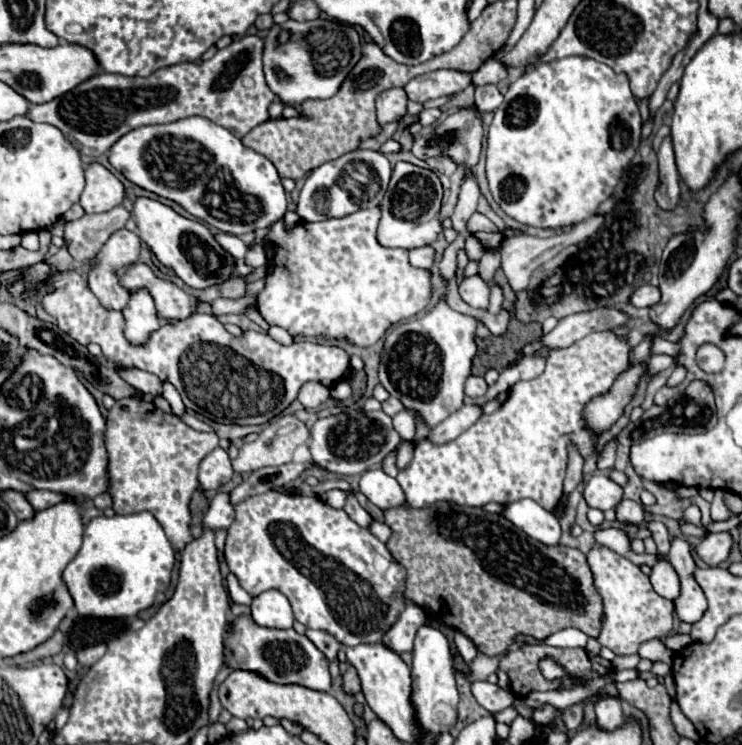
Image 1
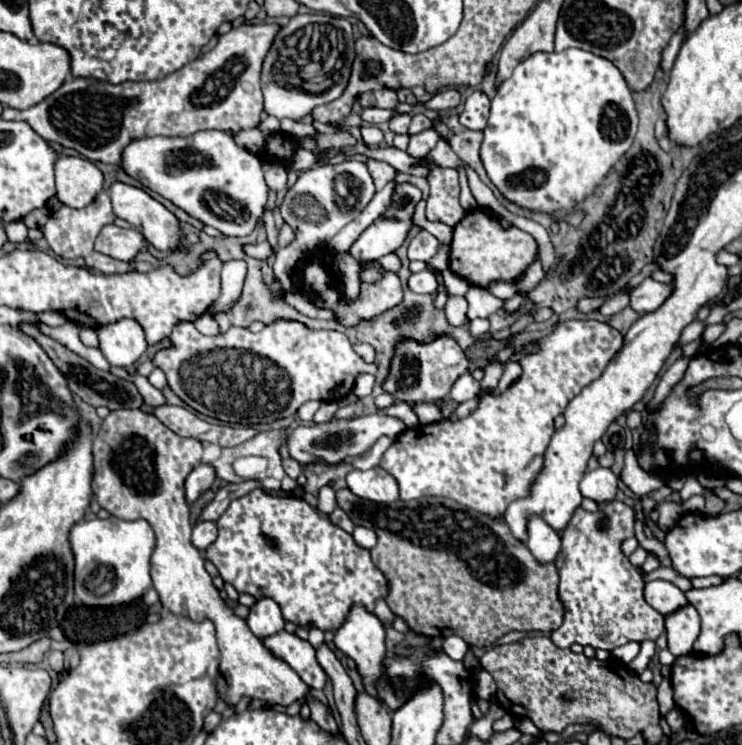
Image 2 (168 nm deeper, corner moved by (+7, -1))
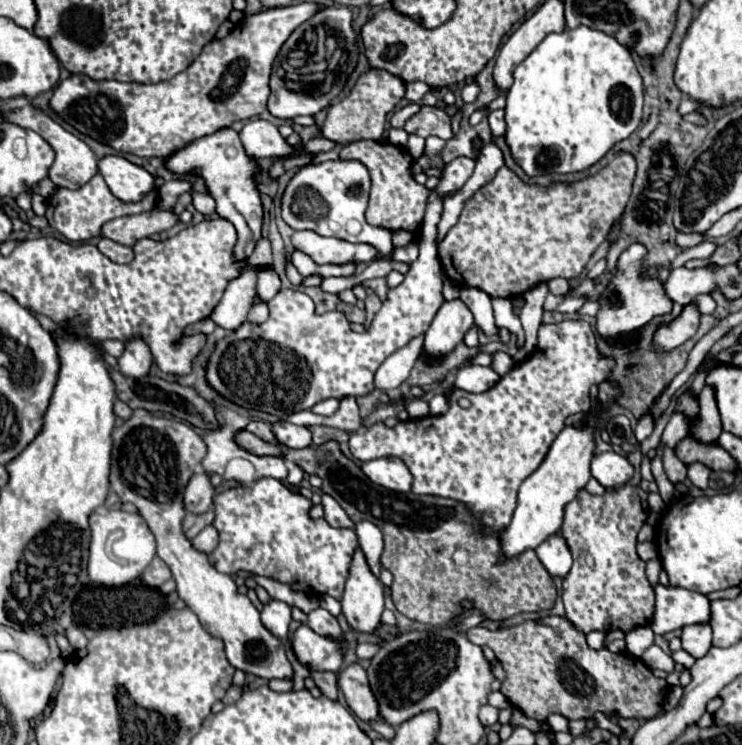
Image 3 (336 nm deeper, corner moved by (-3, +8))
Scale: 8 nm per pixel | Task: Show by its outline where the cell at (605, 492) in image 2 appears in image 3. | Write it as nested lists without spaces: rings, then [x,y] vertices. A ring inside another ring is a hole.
[[[604,452],[594,456],[592,460],[592,476],[604,486],[604,488],[616,488],[624,486],[634,474],[634,468],[626,460],[626,456],[616,452]]]

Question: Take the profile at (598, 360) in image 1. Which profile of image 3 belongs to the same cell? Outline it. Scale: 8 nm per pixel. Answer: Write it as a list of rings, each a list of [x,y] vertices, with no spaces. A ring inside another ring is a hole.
[[[564,320],[558,324],[542,324],[538,330],[538,346],[536,352],[514,366],[508,374],[500,378],[496,386],[482,394],[470,394],[464,390],[454,390],[450,398],[450,410],[444,416],[426,416],[416,420],[398,422],[394,428],[386,428],[384,424],[374,424],[372,428],[364,428],[360,424],[358,404],[354,396],[342,398],[340,408],[330,416],[318,416],[310,410],[296,412],[288,416],[288,422],[300,426],[334,426],[340,430],[352,432],[350,436],[350,452],[360,462],[396,456],[400,458],[414,476],[412,492],[414,494],[434,494],[434,496],[448,496],[472,506],[472,510],[482,516],[482,524],[492,530],[504,530],[510,524],[510,516],[514,514],[514,504],[518,496],[520,484],[540,466],[544,460],[552,440],[558,432],[566,426],[566,418],[570,414],[580,414],[590,408],[590,388],[604,382],[614,368],[614,358],[602,356],[596,346],[596,336],[592,326],[586,320]],[[460,398],[468,398],[470,406],[462,408],[458,404]]]

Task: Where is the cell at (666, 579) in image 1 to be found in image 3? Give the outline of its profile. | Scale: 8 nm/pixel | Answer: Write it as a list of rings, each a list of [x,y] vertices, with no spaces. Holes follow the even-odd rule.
[[[656,584],[656,612],[650,628],[662,636],[688,624],[710,620],[710,600],[700,592],[674,588],[672,584]]]

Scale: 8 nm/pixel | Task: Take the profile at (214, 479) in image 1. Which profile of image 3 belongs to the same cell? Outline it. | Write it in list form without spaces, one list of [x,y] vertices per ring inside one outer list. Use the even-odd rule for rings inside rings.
[[[206,472],[194,474],[184,492],[184,506],[192,514],[206,512],[214,502],[214,486]]]

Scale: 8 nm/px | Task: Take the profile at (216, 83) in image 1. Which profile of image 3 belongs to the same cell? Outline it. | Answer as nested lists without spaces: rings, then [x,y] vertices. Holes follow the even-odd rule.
[[[300,2],[292,6],[280,6],[262,10],[252,16],[244,16],[240,24],[234,26],[234,30],[222,38],[212,40],[204,46],[202,54],[180,74],[176,74],[172,80],[164,80],[158,84],[138,84],[138,82],[118,82],[118,80],[92,80],[82,74],[72,74],[70,78],[62,80],[50,98],[50,108],[72,128],[78,132],[112,146],[116,152],[122,154],[136,154],[142,158],[158,156],[164,158],[176,148],[182,148],[186,142],[202,138],[206,134],[212,134],[220,128],[232,126],[240,120],[250,120],[266,110],[266,100],[270,96],[270,70],[272,62],[280,50],[280,46],[288,40],[288,36],[298,28],[302,22],[306,22],[312,14],[318,12],[316,4]]]

